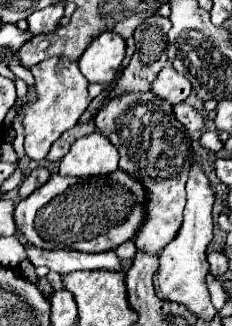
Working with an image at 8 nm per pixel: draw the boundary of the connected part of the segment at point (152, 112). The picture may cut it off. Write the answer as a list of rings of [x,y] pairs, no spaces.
[[[151,90],[149,92],[129,92],[129,94],[121,94],[111,98],[101,110],[99,114],[93,118],[95,126],[117,146],[121,160],[119,160],[119,168],[129,172],[131,176],[137,176],[147,192],[149,192],[149,202],[147,202],[147,218],[145,224],[141,226],[139,234],[137,234],[137,248],[145,254],[153,254],[159,256],[163,252],[163,248],[177,236],[181,222],[183,222],[183,206],[185,206],[185,184],[187,184],[187,174],[189,174],[189,164],[193,160],[193,146],[191,146],[191,138],[187,136],[187,128],[175,118],[173,106],[155,96]]]

